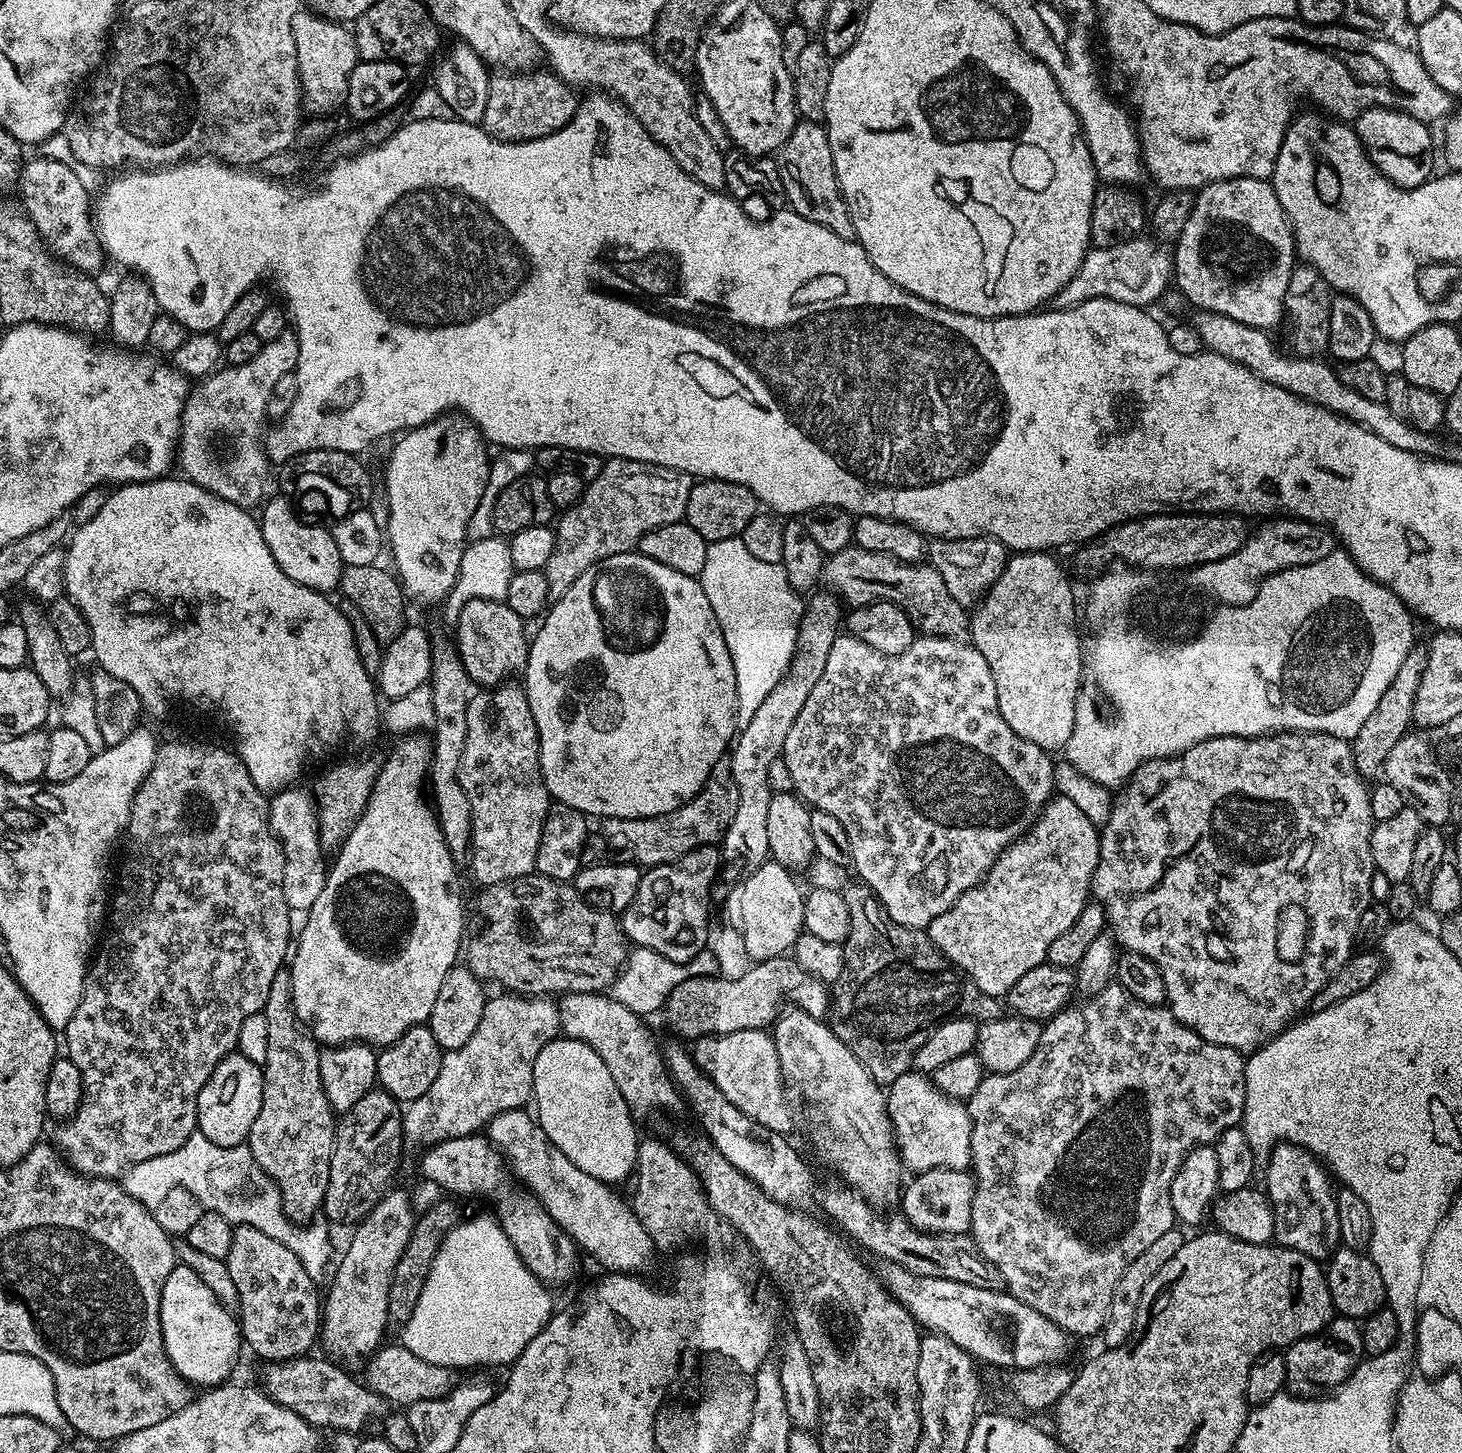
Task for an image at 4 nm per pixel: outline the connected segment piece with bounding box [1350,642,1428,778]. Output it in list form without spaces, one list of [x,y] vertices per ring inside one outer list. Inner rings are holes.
[[[1420,642],[1413,643],[1412,649],[1406,654],[1406,659],[1402,661],[1398,674],[1394,674],[1394,682],[1386,686],[1382,699],[1378,701],[1378,706],[1374,706],[1370,718],[1366,718],[1366,722],[1362,725],[1362,730],[1358,730],[1356,737],[1350,741],[1356,769],[1359,770],[1361,776],[1379,777],[1386,758],[1390,755],[1390,750],[1394,750],[1394,745],[1398,743],[1398,738],[1409,735],[1413,727],[1414,698],[1418,694],[1418,682],[1422,682],[1422,674],[1426,670],[1427,658],[1427,647]]]

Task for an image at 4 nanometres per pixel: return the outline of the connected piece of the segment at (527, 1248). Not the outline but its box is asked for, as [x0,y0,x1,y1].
[420,1135,578,1285]

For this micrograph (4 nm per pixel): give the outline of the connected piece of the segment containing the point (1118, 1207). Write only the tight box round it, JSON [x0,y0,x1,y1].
[966,982,1246,1337]

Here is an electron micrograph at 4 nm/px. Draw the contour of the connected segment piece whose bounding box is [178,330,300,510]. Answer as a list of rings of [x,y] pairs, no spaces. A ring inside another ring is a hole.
[[[286,330],[274,342],[261,344],[258,354],[250,358],[242,366],[221,367],[211,373],[203,382],[191,391],[188,401],[184,404],[184,413],[181,414],[180,435],[178,437],[178,468],[182,471],[183,479],[191,480],[210,494],[230,502],[238,508],[255,509],[265,499],[264,483],[268,480],[270,461],[264,451],[264,437],[266,427],[266,413],[270,394],[274,394],[274,386],[286,374],[296,371],[296,364],[300,361],[300,346],[291,331]]]

